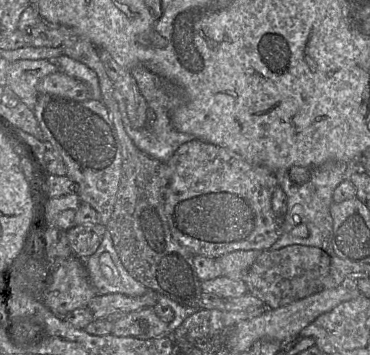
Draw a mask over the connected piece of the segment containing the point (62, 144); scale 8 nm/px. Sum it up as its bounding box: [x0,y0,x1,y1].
[33,94,122,225]

